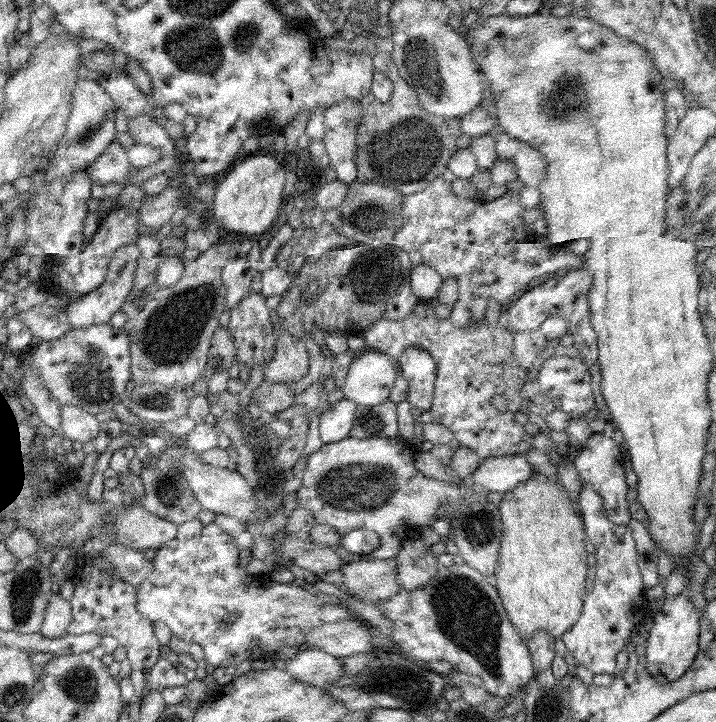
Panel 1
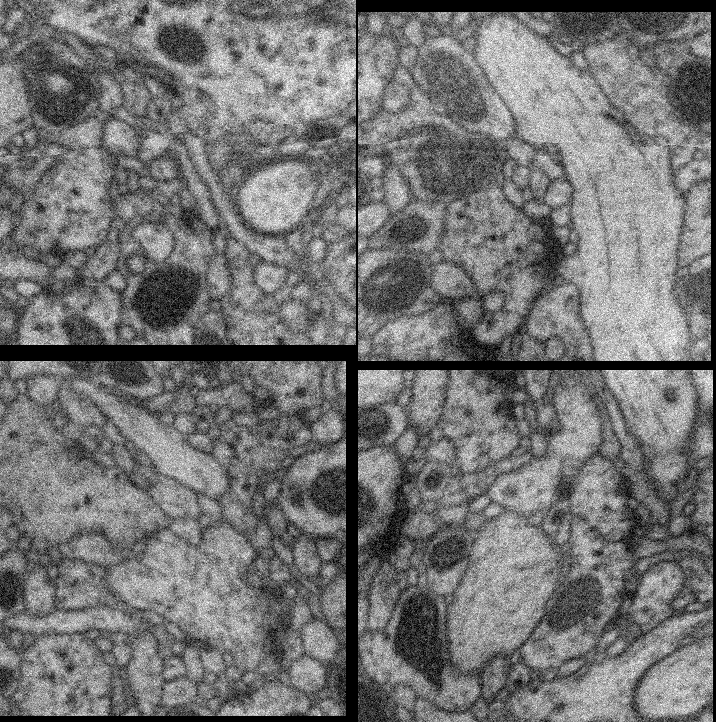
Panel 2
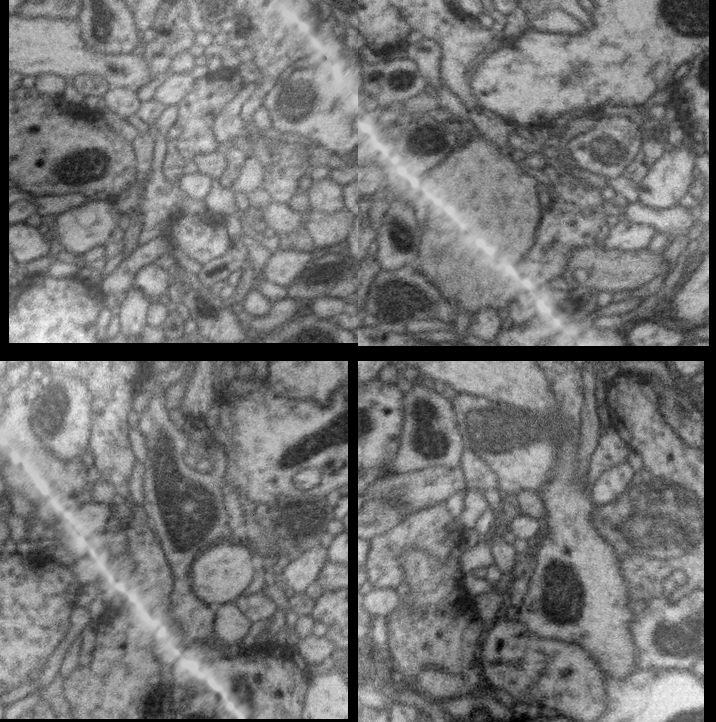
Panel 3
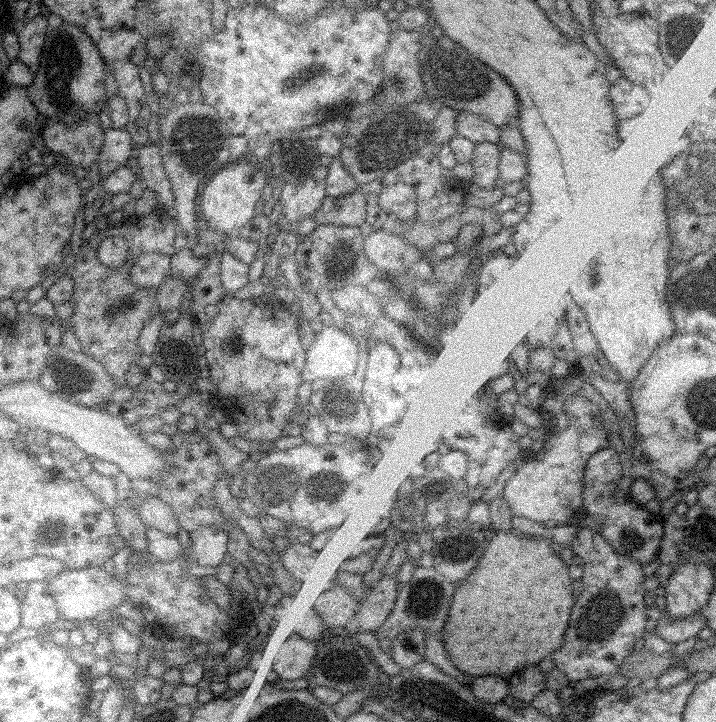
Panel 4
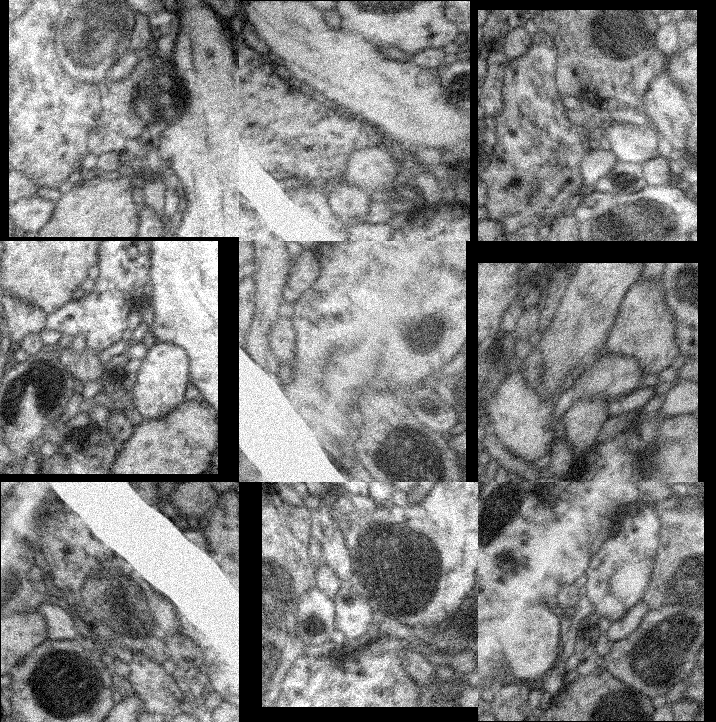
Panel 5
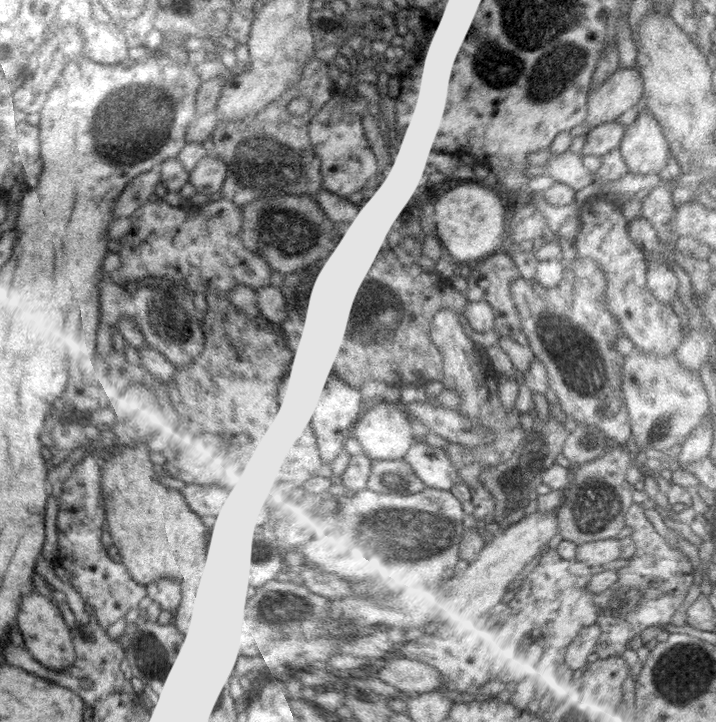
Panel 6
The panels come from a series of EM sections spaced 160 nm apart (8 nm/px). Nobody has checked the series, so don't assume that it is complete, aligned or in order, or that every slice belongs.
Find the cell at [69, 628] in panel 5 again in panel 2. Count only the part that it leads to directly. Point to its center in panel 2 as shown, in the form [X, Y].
[41, 592]

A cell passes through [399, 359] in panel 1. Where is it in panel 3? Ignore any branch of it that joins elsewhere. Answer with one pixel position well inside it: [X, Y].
[382, 27]

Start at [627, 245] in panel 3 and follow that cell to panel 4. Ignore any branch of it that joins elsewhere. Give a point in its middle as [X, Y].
[673, 630]

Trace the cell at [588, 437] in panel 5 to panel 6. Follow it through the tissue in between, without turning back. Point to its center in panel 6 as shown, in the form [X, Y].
[640, 143]

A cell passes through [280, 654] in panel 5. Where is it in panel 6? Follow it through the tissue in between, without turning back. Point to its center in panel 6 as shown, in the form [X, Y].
[287, 229]

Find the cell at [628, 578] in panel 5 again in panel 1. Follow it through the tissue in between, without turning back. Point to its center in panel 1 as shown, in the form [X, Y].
[340, 123]

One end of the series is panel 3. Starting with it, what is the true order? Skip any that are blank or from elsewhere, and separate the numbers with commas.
3, 4, 2, 1, 6, 5

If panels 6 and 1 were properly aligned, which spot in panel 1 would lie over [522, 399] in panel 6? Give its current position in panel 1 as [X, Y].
[245, 360]

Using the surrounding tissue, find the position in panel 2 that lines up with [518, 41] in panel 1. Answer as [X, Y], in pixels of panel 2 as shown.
[530, 69]

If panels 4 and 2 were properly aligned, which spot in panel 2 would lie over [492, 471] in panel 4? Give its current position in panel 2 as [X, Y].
[486, 466]

